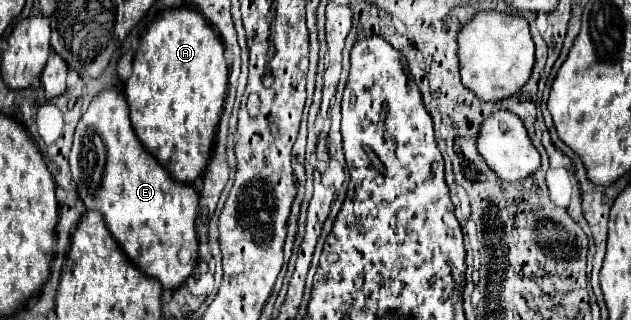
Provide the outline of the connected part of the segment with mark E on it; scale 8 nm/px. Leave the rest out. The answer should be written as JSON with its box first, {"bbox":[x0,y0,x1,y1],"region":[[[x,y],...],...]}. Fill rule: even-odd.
{"bbox":[69,90,199,290],"region":[[[103,90],[93,98],[89,110],[77,124],[69,164],[79,198],[83,200],[87,210],[97,210],[103,214],[111,236],[121,248],[125,248],[125,256],[133,260],[133,264],[145,276],[159,280],[165,290],[181,288],[193,274],[199,252],[199,238],[195,230],[199,196],[189,184],[177,184],[175,180],[169,180],[169,172],[165,172],[165,168],[161,168],[161,164],[157,164],[157,160],[153,160],[153,156],[149,156],[145,148],[141,148],[141,142],[131,128],[129,108],[121,92]]]}

